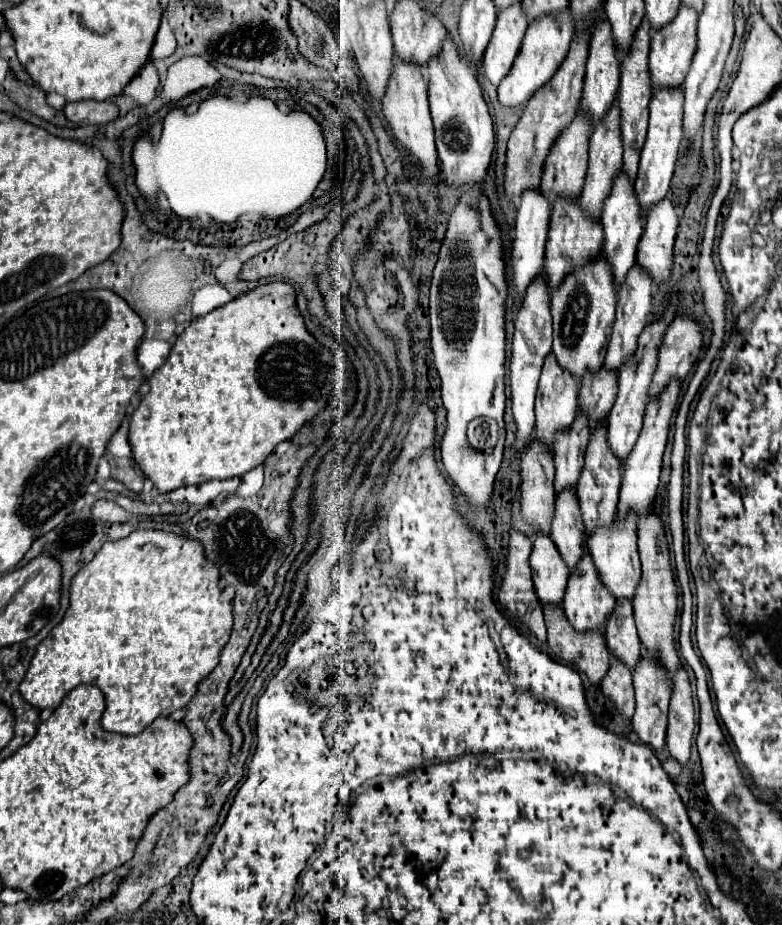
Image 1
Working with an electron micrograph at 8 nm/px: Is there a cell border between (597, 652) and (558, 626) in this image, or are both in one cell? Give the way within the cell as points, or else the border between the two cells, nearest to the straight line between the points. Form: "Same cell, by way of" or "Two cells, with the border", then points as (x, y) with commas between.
Same cell, by way of (580, 639)

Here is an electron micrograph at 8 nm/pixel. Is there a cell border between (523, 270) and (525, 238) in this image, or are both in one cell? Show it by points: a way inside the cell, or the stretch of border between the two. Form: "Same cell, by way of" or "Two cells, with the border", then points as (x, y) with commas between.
Same cell, by way of (528, 254)

